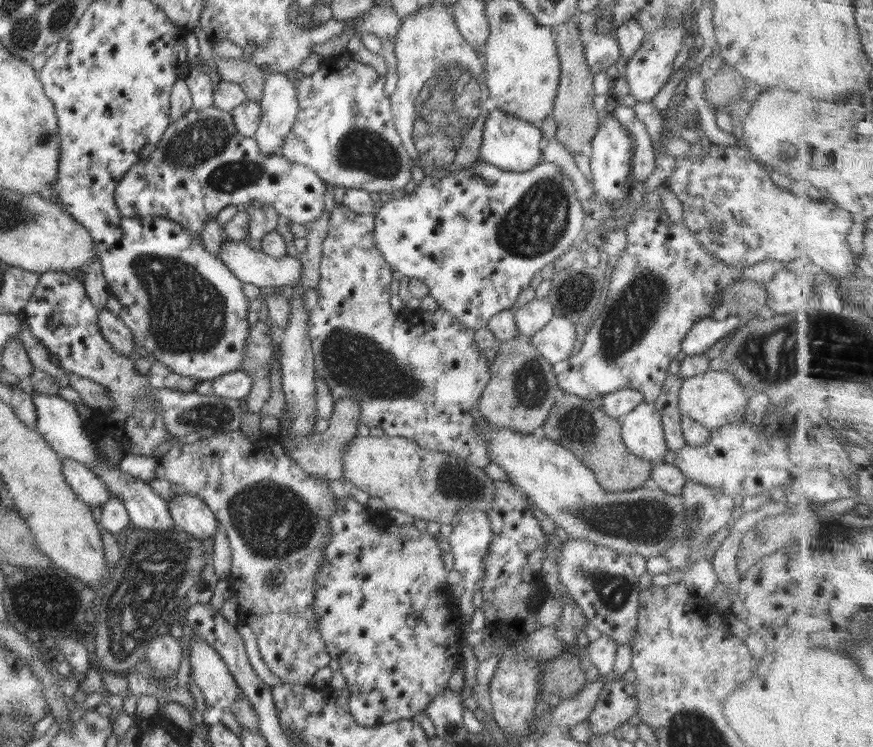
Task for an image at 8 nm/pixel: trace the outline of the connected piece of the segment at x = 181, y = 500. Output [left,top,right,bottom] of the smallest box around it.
[167,491,216,541]

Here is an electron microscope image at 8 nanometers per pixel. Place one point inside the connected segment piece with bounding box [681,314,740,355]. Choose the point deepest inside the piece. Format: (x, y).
(702, 335)

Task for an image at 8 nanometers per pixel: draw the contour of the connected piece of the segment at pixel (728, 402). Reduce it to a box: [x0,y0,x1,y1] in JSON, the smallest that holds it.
[678,370,748,429]

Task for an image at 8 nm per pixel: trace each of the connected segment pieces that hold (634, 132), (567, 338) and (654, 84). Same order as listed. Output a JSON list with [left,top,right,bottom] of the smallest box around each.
[[611,102,656,182],[529,316,574,365],[625,19,685,102]]

